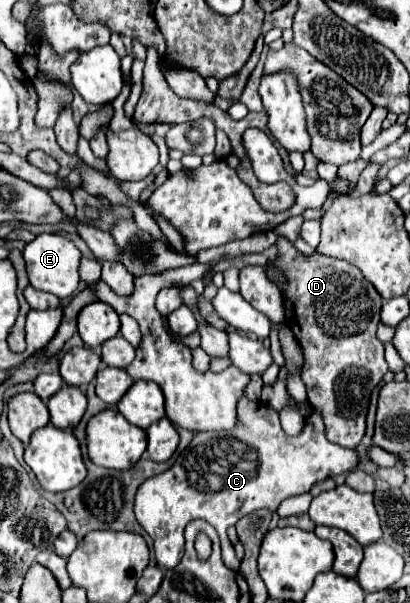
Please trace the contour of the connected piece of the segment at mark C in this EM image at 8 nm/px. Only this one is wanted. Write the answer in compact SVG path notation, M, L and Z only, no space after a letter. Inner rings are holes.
M246 398L238 400L238 420L234 430L196 432L168 472L148 478L138 488L134 512L140 526L154 540L154 552L160 566L174 568L182 560L186 524L192 518L204 518L220 534L224 564L238 570L240 562L226 538L226 530L232 524L258 508L276 510L282 500L308 492L314 484L354 470L356 466L356 452L328 442L322 418L316 412L306 418L306 428L296 438L284 434L280 418L272 408ZM188 478L210 478L210 492L198 490ZM160 530L166 530L166 534Z

